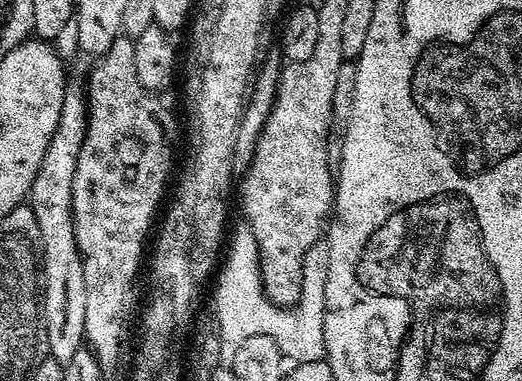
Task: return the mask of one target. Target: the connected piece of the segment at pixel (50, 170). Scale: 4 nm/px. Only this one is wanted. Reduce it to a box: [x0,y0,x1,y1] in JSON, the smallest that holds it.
[27,84,89,363]

